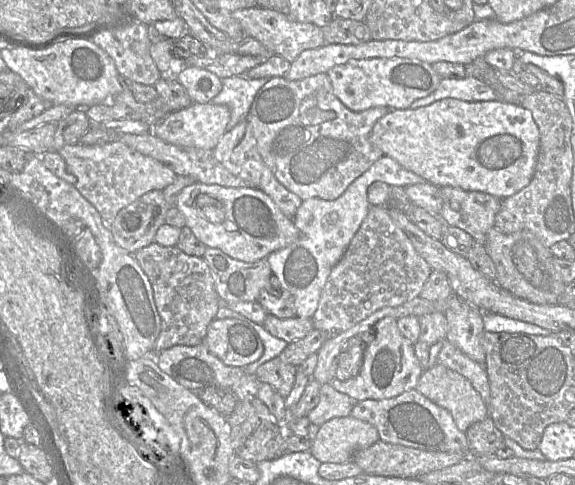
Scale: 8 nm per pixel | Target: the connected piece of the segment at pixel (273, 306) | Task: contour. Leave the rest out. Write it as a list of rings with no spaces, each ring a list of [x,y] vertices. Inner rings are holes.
[[[271,275],[260,291],[258,303],[271,315],[280,319],[295,317],[294,297],[285,290],[279,280]]]

